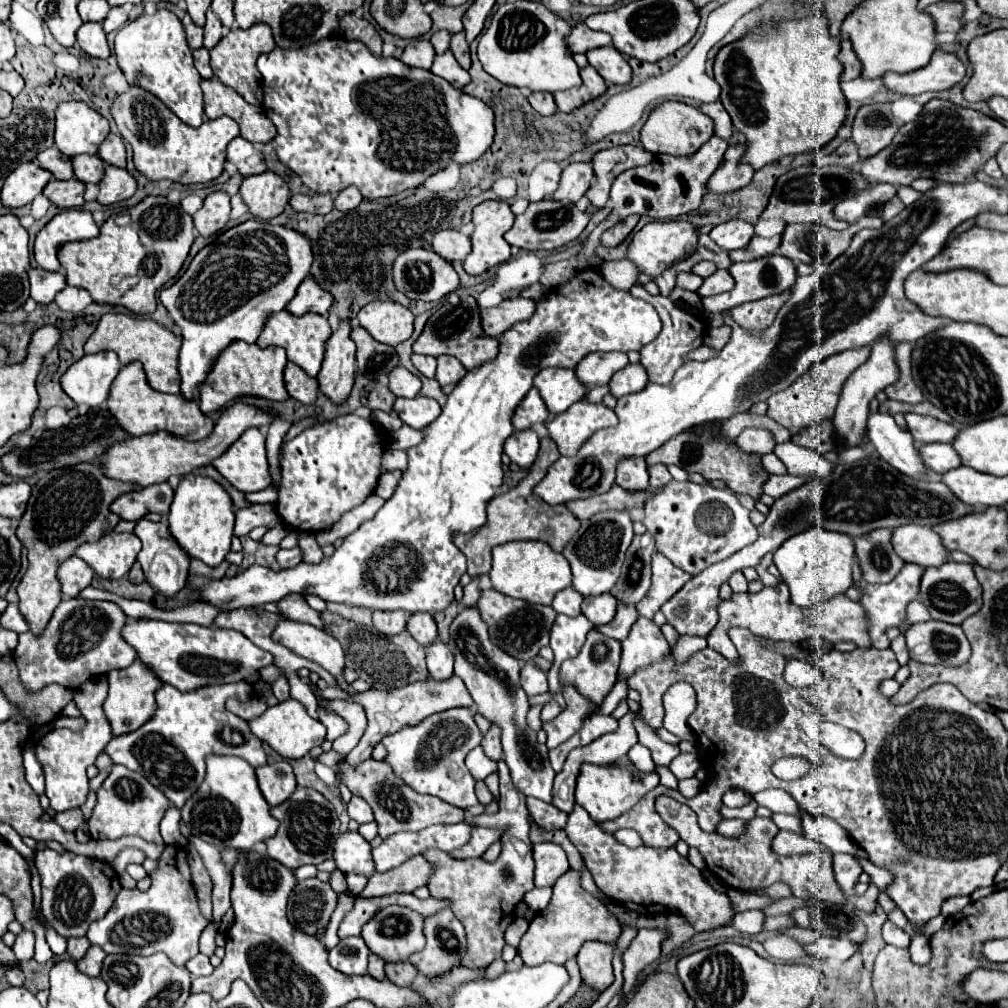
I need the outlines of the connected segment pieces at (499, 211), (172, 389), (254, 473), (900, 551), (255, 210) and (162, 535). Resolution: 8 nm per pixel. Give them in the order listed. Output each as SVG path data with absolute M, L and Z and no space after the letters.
M486 200L474 208L472 222L476 230L472 234L472 252L464 260L464 270L468 274L482 274L510 260L512 248L504 240L504 234L514 224L510 204L504 200Z
M104 314L94 330L94 334L88 338L84 352L94 354L98 350L112 350L118 354L122 364L130 364L132 360L138 360L144 364L146 378L150 386L158 392L168 394L180 394L180 372L178 372L178 350L180 350L182 338L170 332L168 328L160 326L158 322L150 318L132 318L124 314Z
M248 428L214 462L216 470L240 492L260 492L270 486L270 466L266 456L266 436L258 428Z
M906 524L894 530L894 550L906 562L928 566L940 566L946 562L946 550L940 536L930 526Z
M266 170L264 174L252 174L252 178L242 180L240 198L254 218L270 220L284 210L290 190L278 174Z
M146 518L138 520L134 534L142 540L142 550L138 554L138 562L142 564L146 582L166 598L174 598L186 584L188 578L188 568L190 568L190 556L186 550L180 550L180 544L172 538L168 530L168 520L162 518L160 522L150 522Z

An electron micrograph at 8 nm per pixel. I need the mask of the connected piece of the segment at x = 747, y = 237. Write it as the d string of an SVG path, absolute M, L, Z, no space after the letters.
M728 220L712 228L710 238L724 250L744 248L754 236L754 226L744 220Z

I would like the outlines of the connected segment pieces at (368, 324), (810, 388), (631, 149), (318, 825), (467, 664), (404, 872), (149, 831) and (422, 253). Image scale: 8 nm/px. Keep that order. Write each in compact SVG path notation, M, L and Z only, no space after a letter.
M392 300L366 304L358 312L358 322L374 336L374 340L388 346L408 340L414 332L414 314L410 308Z
M870 346L864 348L856 348L844 350L840 354L834 354L830 358L824 358L824 362L814 364L806 374L802 374L790 388L772 394L768 398L768 416L772 420L776 420L778 424L782 424L784 428L788 428L790 432L800 432L802 428L808 428L820 420L832 418L836 404L838 404L838 396L842 390L842 384L846 382L846 378L869 358L871 351Z
M630 144L628 146L614 146L614 148L606 148L606 150L596 152L592 158L594 182L586 192L588 200L598 208L604 208L608 202L608 192L610 192L614 178L628 168L644 166L652 160L654 160L652 152L644 150L642 146L630 146Z
M298 788L284 804L274 806L270 814L280 822L280 828L274 838L266 840L270 858L282 862L286 868L298 868L302 864L320 864L332 858L332 842L338 838L340 820L334 812L334 806L316 790Z
M476 606L462 608L460 614L454 618L450 626L450 650L454 652L454 674L460 676L476 702L476 710L496 722L502 728L502 748L504 748L504 762L510 768L510 776L514 786L532 798L552 802L552 782L556 772L548 760L548 748L538 744L536 732L526 726L526 712L528 712L528 696L524 694L522 686L518 684L520 664L510 654L504 654L488 634L488 626L480 618Z
M420 856L408 858L404 864L384 874L374 874L358 896L376 898L392 892L414 892L416 888L420 888Z
M114 764L108 778L98 790L98 802L88 820L90 836L94 840L118 840L122 836L140 836L146 842L164 844L158 826L168 804L168 798L160 790L156 790L156 786L152 786L142 774L136 774L126 766Z
M424 248L406 250L396 258L394 282L396 282L396 288L404 292L410 300L426 300L426 302L440 300L442 296L454 292L460 286L454 266L448 260L440 258L440 254L436 254L434 250L424 250Z

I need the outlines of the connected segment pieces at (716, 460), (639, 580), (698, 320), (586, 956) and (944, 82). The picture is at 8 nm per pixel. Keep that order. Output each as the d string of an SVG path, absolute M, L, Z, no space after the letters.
M718 426L710 432L704 432L704 434L686 434L686 432L682 432L676 438L668 440L658 450L654 450L652 454L648 454L646 464L648 466L650 464L678 464L678 466L684 466L692 472L704 474L708 480L720 478L720 480L728 482L728 488L732 492L750 494L752 498L758 498L758 494L762 492L762 484L768 478L766 472L756 468L760 464L760 456L758 454L746 454L736 444L726 444L726 442L714 440L716 430L718 430Z
M648 532L636 534L628 554L626 554L626 564L622 566L622 576L618 584L614 586L612 594L626 604L638 604L644 594L650 588L650 558L654 552L654 542Z
M632 286L630 288L630 294L634 298L640 298L640 300L646 300L648 304L652 304L658 310L658 316L662 318L664 328L662 328L662 332L658 334L656 340L652 340L648 346L644 346L640 350L640 364L644 366L650 382L654 382L654 384L668 384L672 380L674 372L686 362L686 356L694 348L700 348L704 344L704 332L706 332L706 328L702 326L702 320L706 316L704 314L698 314L694 310L688 310L688 308L680 308L668 296L662 296L662 294L652 296L642 286Z
M584 942L578 952L582 980L594 986L596 992L604 992L614 982L612 954L614 946L610 942Z
M936 48L930 62L924 68L918 68L906 74L890 72L882 76L882 82L892 92L918 96L922 92L948 90L954 84L958 84L964 78L964 74L966 74L966 68L954 54Z

